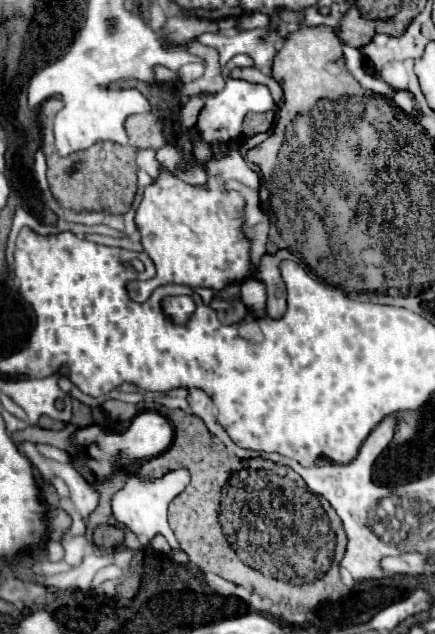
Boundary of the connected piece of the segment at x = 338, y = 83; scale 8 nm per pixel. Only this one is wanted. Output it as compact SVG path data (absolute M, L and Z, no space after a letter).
M304 27L286 37L284 47L274 57L272 67L272 77L282 85L284 103L279 109L270 137L246 153L246 159L260 169L262 177L268 177L272 173L278 161L280 143L284 139L284 129L296 115L310 111L312 103L316 103L320 95L328 95L328 99L340 99L340 95L356 95L352 79L344 79L344 75L348 75L348 69L342 57L342 43L334 31L324 31L324 27Z

